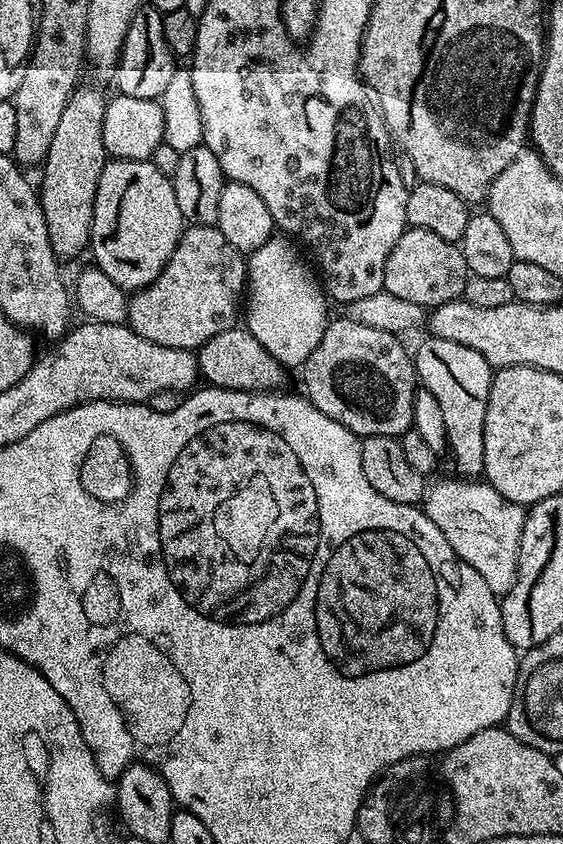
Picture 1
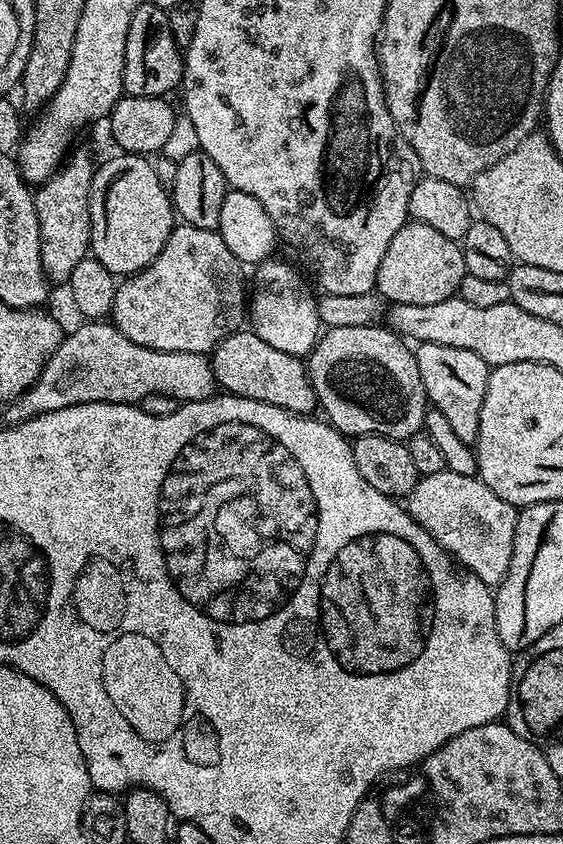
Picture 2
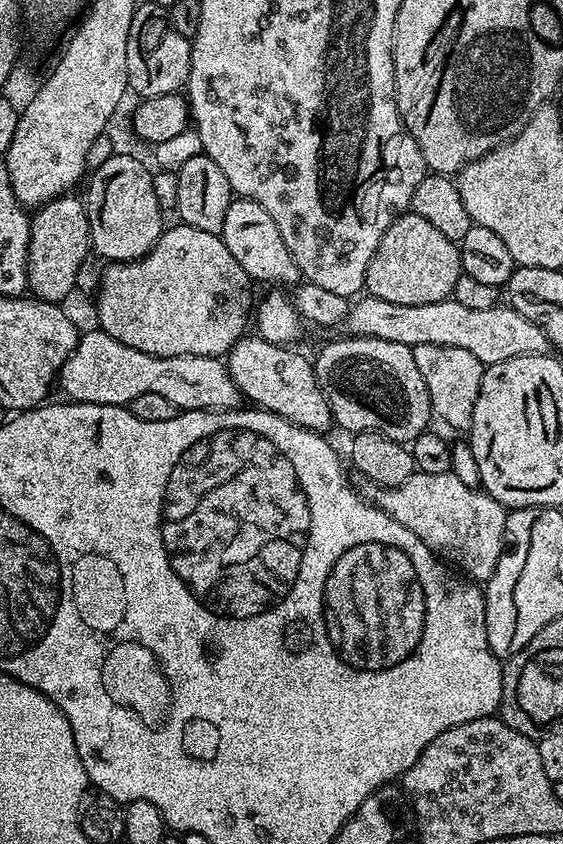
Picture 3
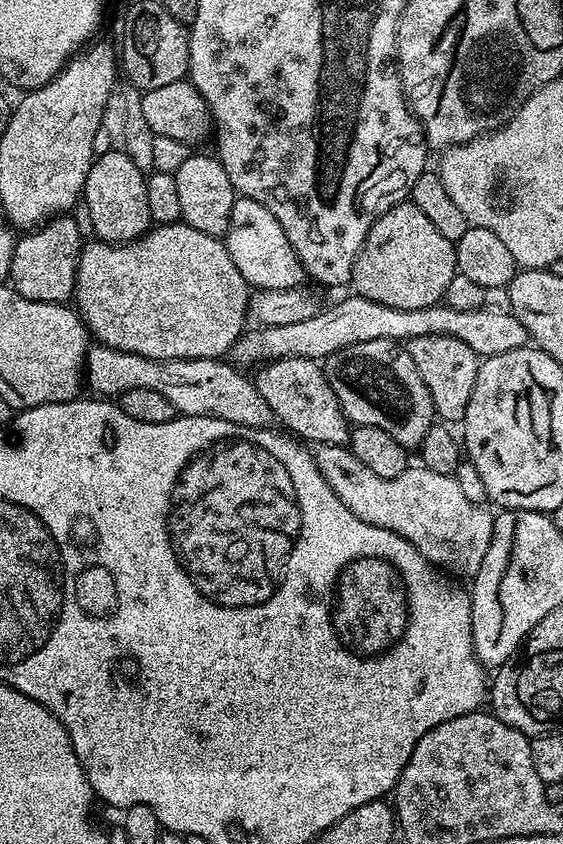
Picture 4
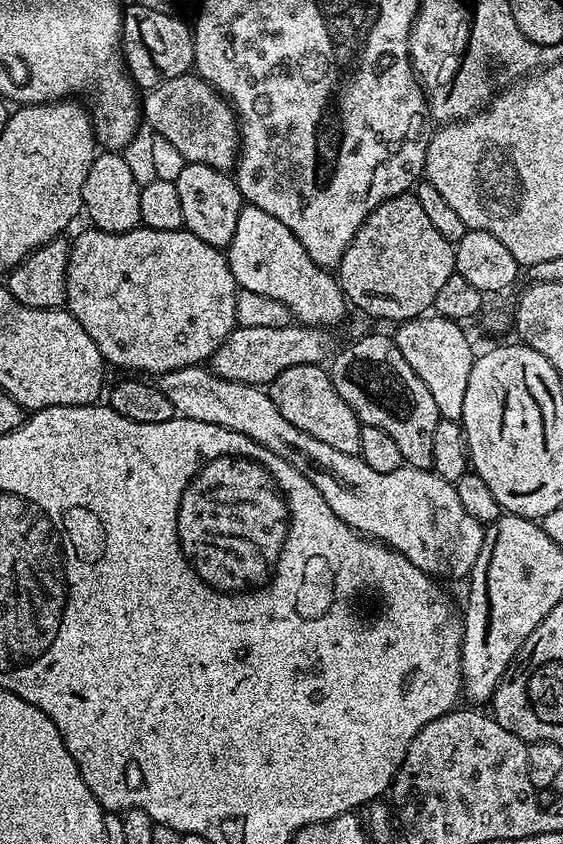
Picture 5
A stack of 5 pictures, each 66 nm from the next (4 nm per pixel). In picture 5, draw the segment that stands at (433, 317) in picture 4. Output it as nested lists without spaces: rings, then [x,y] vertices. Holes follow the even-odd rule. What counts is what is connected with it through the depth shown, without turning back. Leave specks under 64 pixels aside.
[[[295,323],[249,328],[237,326],[212,355],[210,367],[230,382],[267,386],[274,378],[278,378],[278,374],[282,374],[282,370],[290,370],[290,366],[320,364],[323,356],[329,355],[328,335],[325,329],[297,326]]]

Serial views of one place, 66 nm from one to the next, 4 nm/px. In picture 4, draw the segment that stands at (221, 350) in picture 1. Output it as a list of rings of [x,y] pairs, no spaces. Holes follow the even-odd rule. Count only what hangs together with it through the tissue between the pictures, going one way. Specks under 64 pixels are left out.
[[[310,358],[269,360],[257,372],[260,373],[254,376],[254,383],[258,394],[266,398],[266,406],[270,406],[273,417],[281,420],[293,437],[312,446],[347,445],[350,421],[344,417],[342,406],[334,390],[330,390],[330,382],[317,361]]]

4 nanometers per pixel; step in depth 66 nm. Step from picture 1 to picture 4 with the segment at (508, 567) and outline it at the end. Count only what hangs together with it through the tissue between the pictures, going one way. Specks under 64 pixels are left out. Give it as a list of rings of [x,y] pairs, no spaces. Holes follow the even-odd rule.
[[[338,444],[319,445],[314,459],[330,490],[338,494],[340,501],[362,523],[373,524],[410,542],[428,559],[429,565],[449,568],[453,577],[475,577],[490,546],[494,516],[487,512],[487,507],[470,502],[470,498],[462,495],[455,476],[434,474],[434,470],[423,466],[410,466],[398,474],[398,478],[378,478],[378,474],[354,458],[351,450]]]

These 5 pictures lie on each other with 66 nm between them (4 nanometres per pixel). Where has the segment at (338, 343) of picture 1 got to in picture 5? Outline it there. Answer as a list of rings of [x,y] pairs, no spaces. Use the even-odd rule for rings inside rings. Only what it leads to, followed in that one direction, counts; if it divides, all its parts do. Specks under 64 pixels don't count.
[[[364,336],[353,344],[348,344],[336,357],[331,357],[330,375],[334,390],[342,394],[346,406],[354,410],[361,425],[378,426],[386,430],[409,468],[431,469],[434,452],[434,426],[442,418],[426,382],[410,370],[410,362],[402,358],[395,339],[388,336]]]

